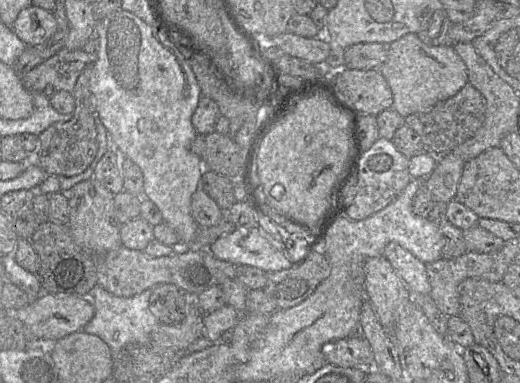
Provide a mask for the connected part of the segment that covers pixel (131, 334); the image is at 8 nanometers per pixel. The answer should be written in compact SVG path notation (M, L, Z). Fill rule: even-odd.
M96 285L89 292L88 298L91 300L91 303L94 305L95 313L94 313L93 318L82 328L82 331L84 331L88 334L92 334L92 335L96 335L96 336L100 337L109 346L109 348L112 352L112 365L113 365L113 353L118 352L121 348L123 348L124 346L129 345L129 344L146 344L146 343L148 343L150 341L152 331L160 323L158 321L158 319L149 310L149 298L151 296L151 292L152 292L151 289L147 289L147 290L143 291L142 293L137 294L132 297L118 297L118 296L115 296L115 295L111 294L110 292L106 291L104 288L102 288L99 285Z

